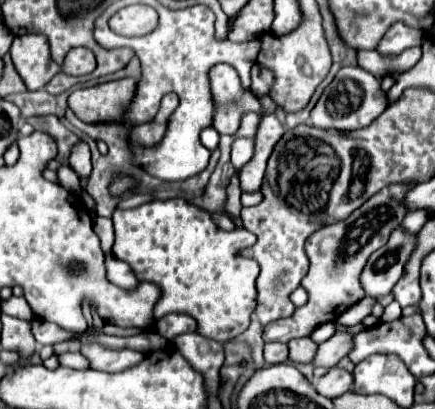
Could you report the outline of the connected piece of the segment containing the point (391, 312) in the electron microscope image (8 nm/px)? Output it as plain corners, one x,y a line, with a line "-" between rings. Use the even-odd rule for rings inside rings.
394,300
388,306
385,307
383,315
381,316
381,322
389,323
402,315
402,308
400,304

